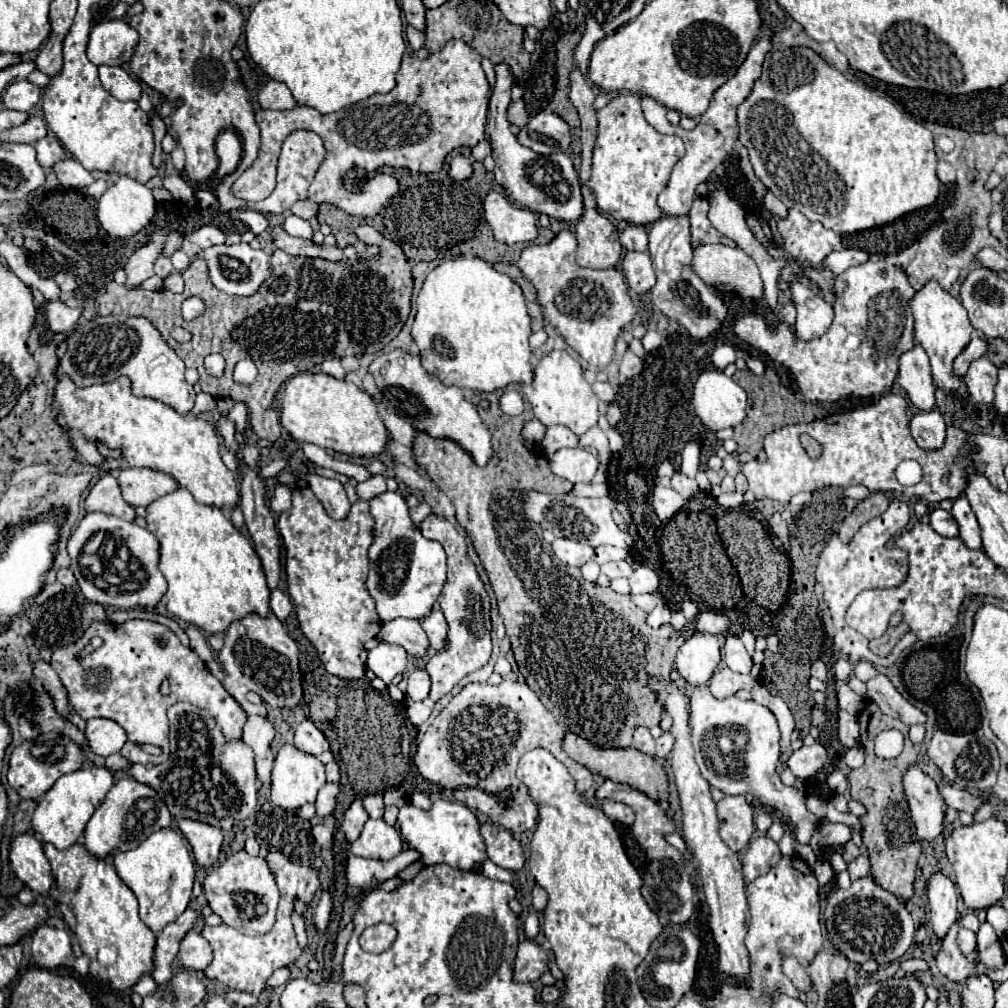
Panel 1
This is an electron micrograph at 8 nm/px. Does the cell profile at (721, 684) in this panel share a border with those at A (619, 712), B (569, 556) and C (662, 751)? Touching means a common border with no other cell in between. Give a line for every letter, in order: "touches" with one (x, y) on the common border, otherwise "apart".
A: apart
B: apart
C: apart

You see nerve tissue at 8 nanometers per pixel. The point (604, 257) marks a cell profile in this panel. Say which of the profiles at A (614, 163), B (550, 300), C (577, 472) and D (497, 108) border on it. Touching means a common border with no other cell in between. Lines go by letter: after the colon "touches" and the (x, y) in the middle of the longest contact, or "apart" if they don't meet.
A: touches (599, 210)
B: touches (588, 267)
C: apart
D: touches (583, 204)

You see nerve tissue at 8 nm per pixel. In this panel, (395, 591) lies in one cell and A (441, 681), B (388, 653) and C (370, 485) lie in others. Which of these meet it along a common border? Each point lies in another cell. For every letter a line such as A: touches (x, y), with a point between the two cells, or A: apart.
A: touches (445, 559)
B: apart
C: touches (377, 495)

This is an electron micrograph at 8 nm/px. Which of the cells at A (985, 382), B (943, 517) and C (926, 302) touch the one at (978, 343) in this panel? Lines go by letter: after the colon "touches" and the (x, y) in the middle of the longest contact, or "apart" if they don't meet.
A: touches (970, 364)
B: apart
C: touches (959, 354)

